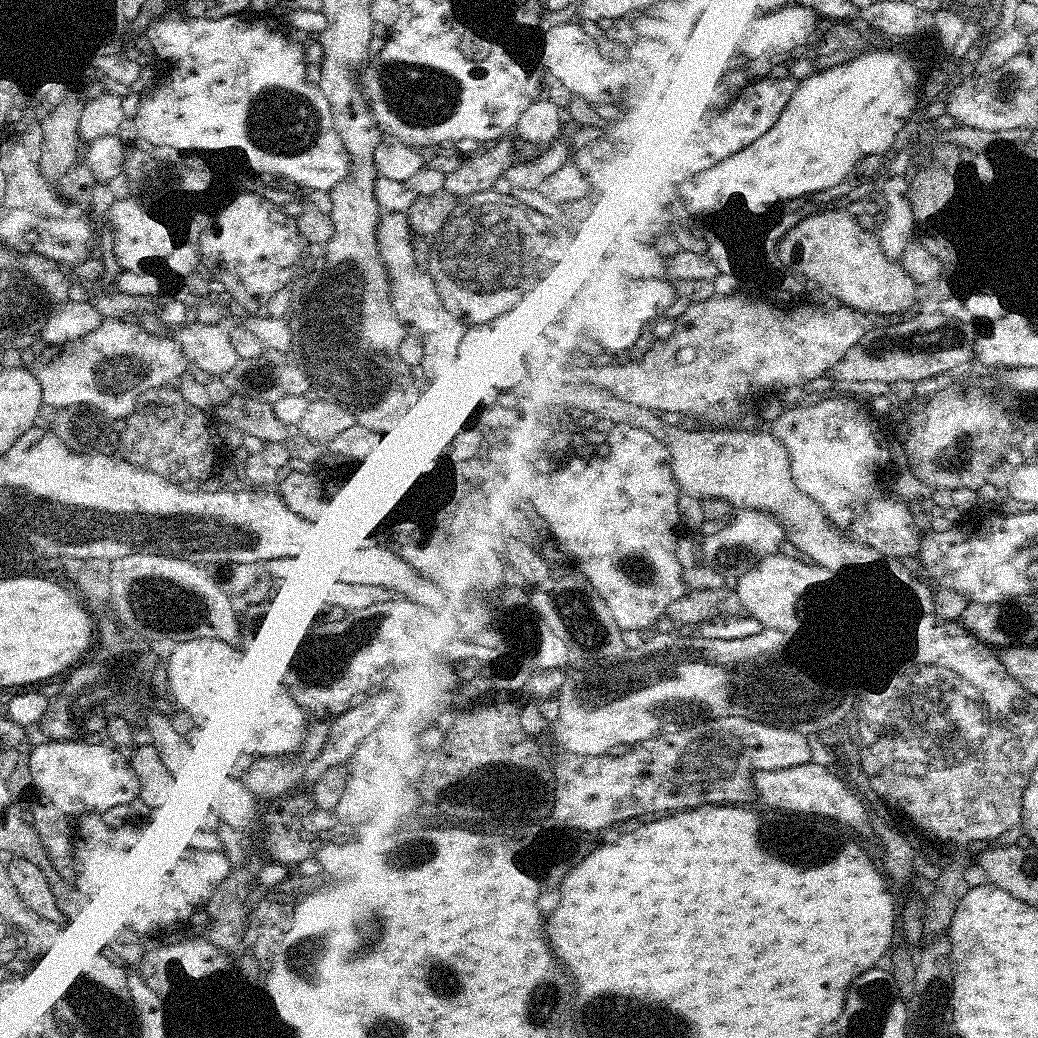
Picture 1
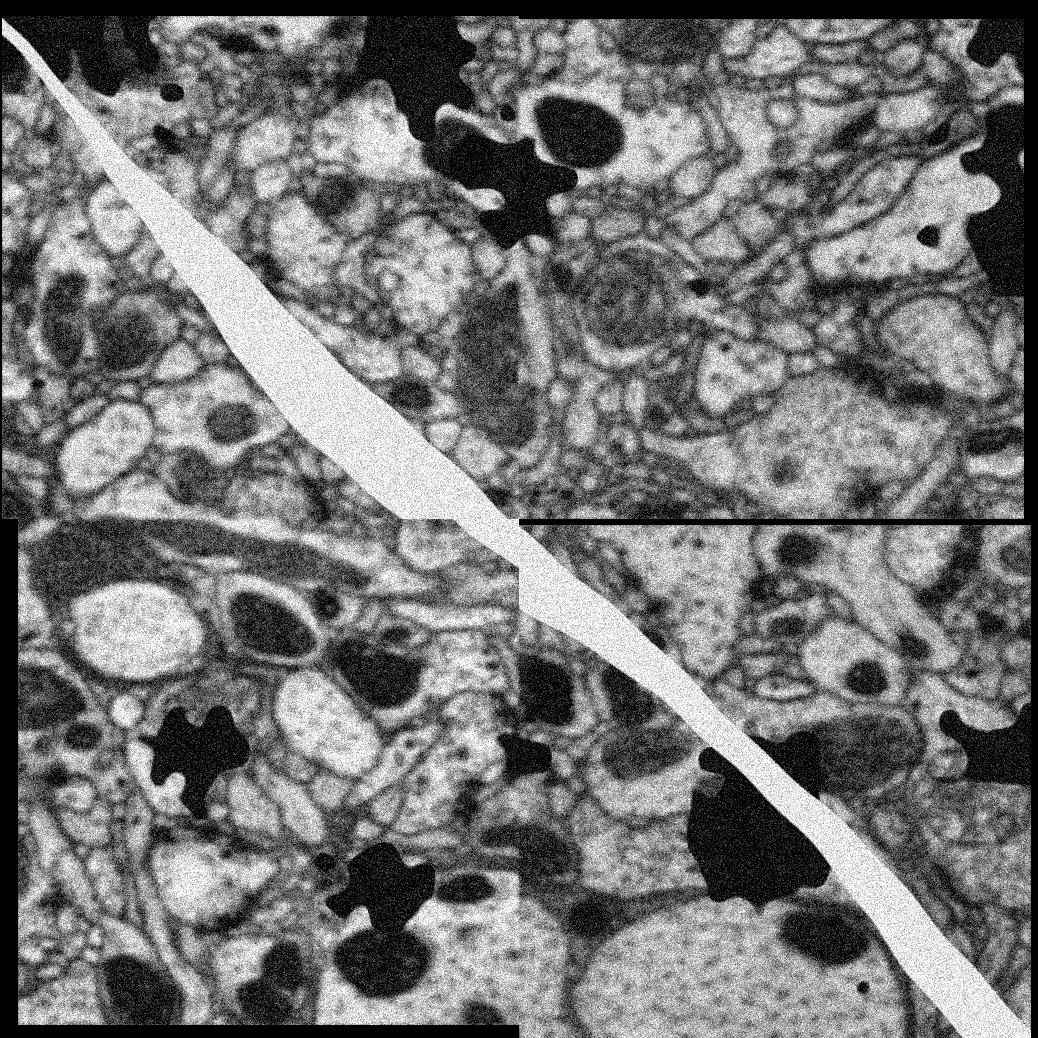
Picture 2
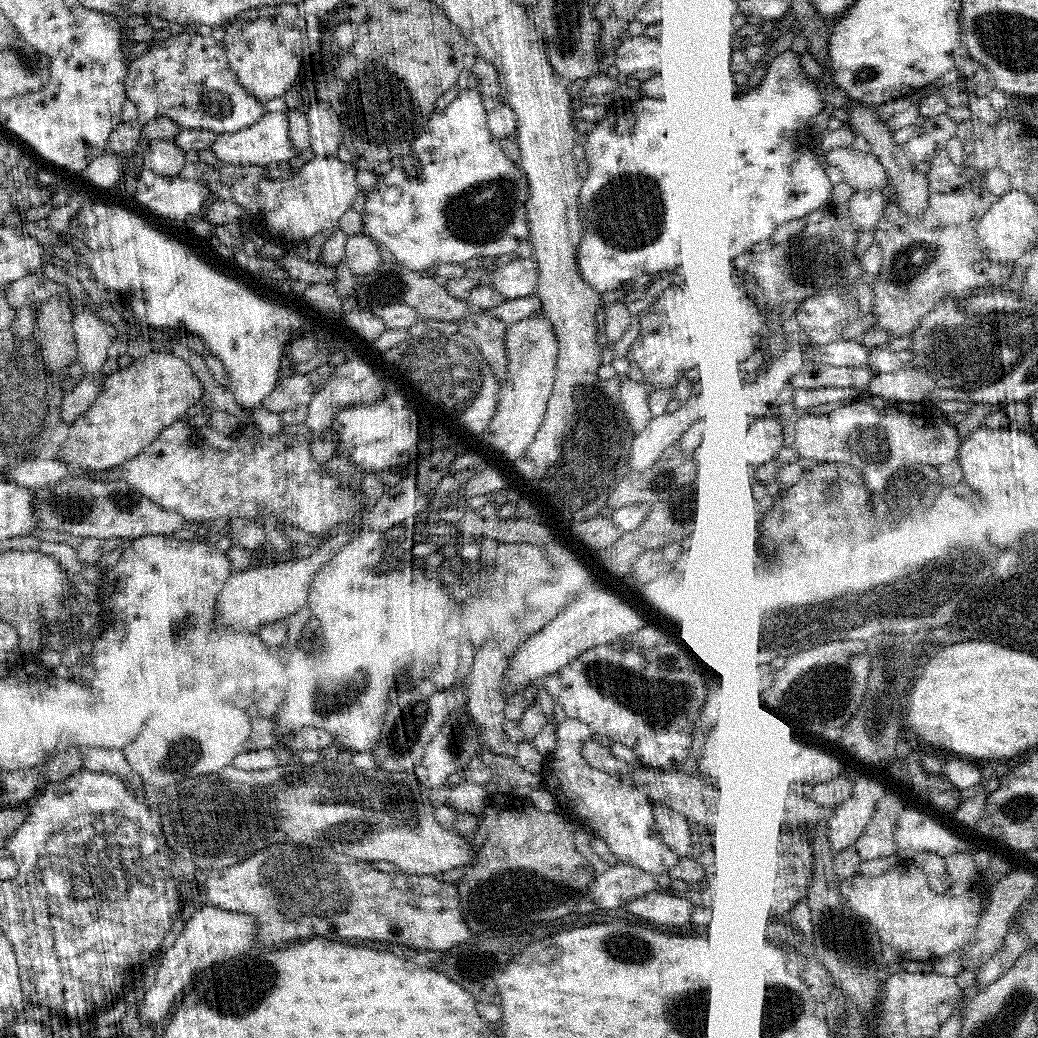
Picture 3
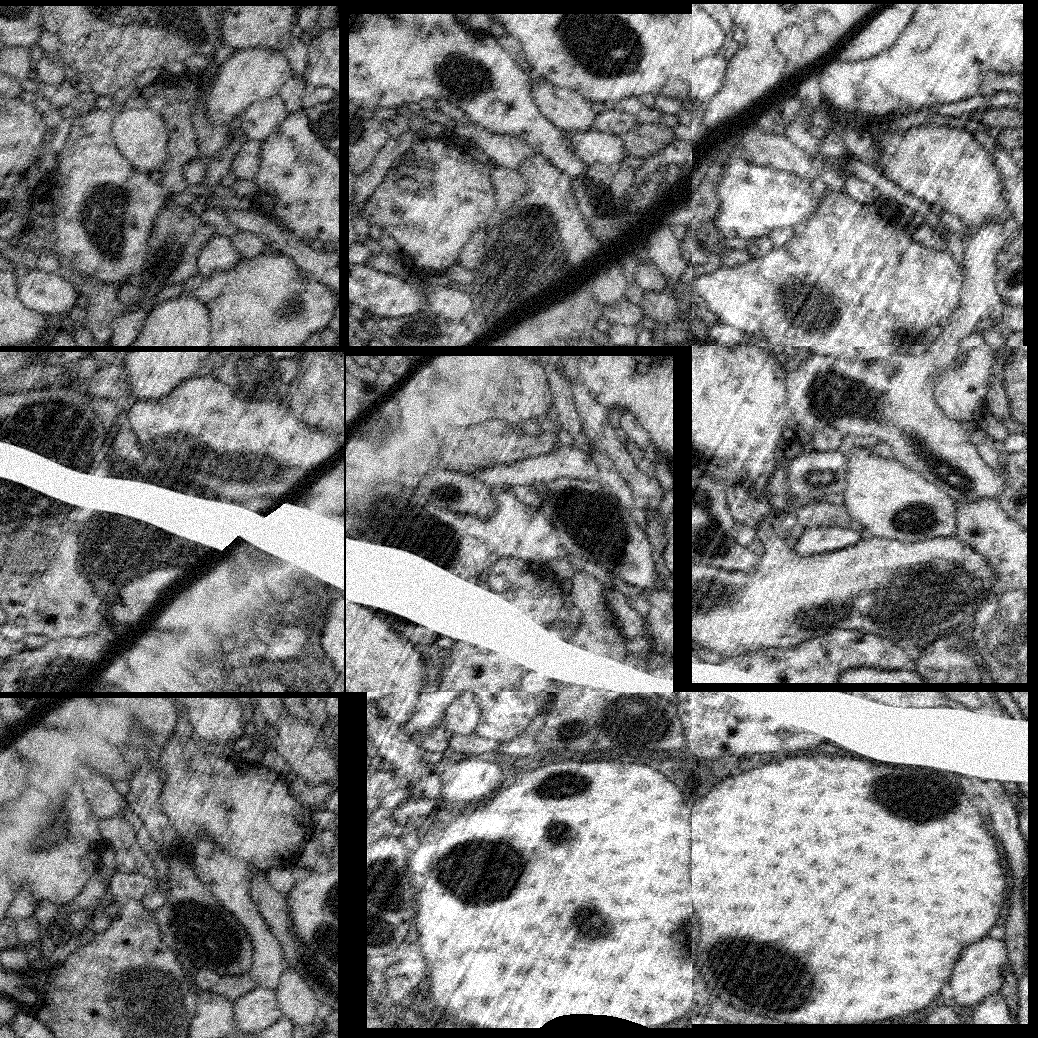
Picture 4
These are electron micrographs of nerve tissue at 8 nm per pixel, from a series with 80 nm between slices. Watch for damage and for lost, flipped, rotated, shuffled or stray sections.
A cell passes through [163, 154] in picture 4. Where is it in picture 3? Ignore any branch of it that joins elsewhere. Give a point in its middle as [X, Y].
[1012, 227]

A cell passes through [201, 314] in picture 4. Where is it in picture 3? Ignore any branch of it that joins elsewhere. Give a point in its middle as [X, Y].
[1006, 469]

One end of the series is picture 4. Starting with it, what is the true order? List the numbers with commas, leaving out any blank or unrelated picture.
4, 2, 1, 3

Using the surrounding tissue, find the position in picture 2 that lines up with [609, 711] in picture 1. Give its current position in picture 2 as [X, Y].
[640, 784]

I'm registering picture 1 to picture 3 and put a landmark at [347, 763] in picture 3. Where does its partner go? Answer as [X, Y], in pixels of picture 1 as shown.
[645, 644]

